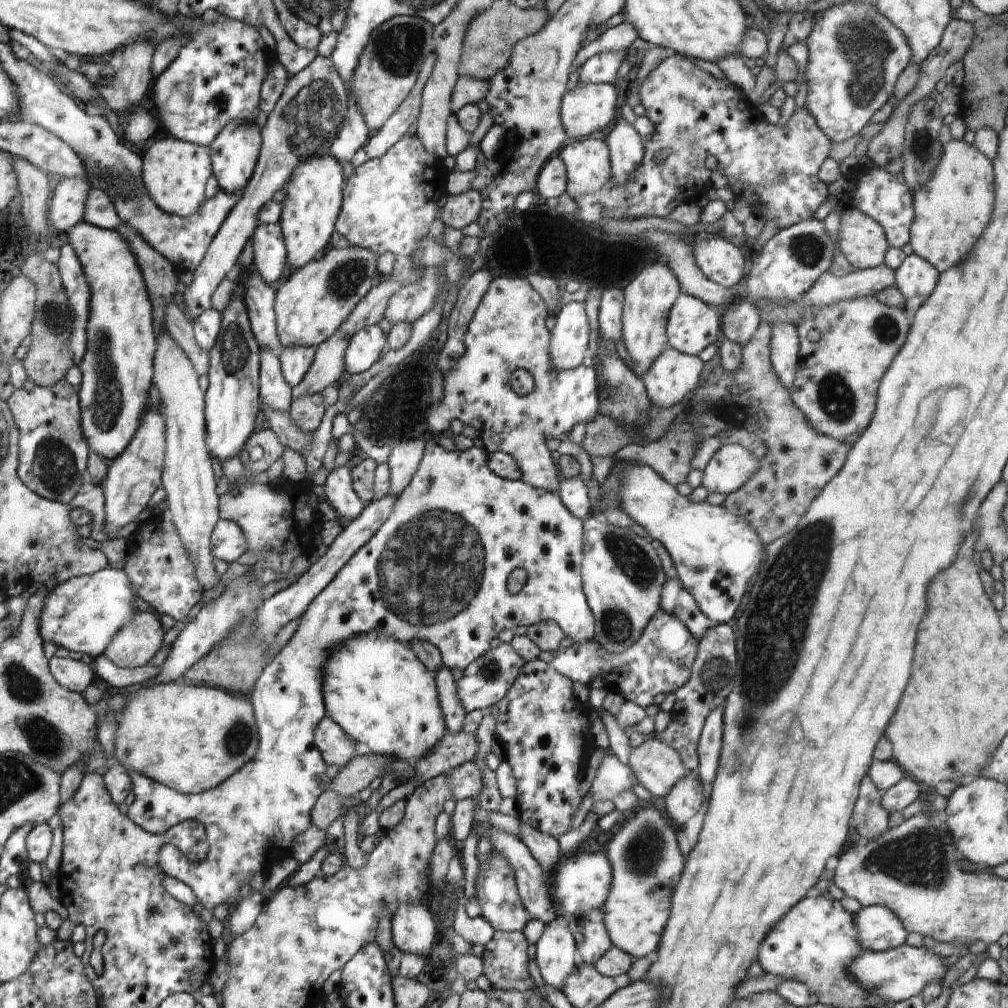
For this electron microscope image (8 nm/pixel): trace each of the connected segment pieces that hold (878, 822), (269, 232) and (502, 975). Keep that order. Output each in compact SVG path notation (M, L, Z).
M864 776L862 784L859 784L858 800L854 806L854 822L856 830L860 834L858 844L863 845L866 841L878 838L889 829L889 812L882 806L881 791L869 776Z
M280 223L256 226L250 242L255 255L253 268L267 285L278 282L287 265L287 250Z
M494 931L492 939L485 945L483 954L481 954L483 974L488 978L492 989L496 989L497 991L520 991L524 993L535 986L528 971L528 962L530 961L528 959L528 952L526 951L528 946L529 942L522 931Z

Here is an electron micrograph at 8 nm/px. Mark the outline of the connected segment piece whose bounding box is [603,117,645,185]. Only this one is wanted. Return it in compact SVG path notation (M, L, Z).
M620 117L608 136L603 138L607 140L608 148L611 150L613 180L616 181L616 185L629 183L645 153L642 137L631 123Z

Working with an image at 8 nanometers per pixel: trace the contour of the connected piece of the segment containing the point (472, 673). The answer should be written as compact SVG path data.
M502 643L497 648L488 650L470 664L462 678L457 682L457 693L465 711L482 710L486 712L491 706L502 700L524 666L525 660L514 650L511 643Z

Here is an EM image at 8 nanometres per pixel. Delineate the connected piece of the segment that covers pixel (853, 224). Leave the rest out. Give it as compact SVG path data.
M857 208L842 210L836 244L855 269L879 267L890 250L883 225Z

